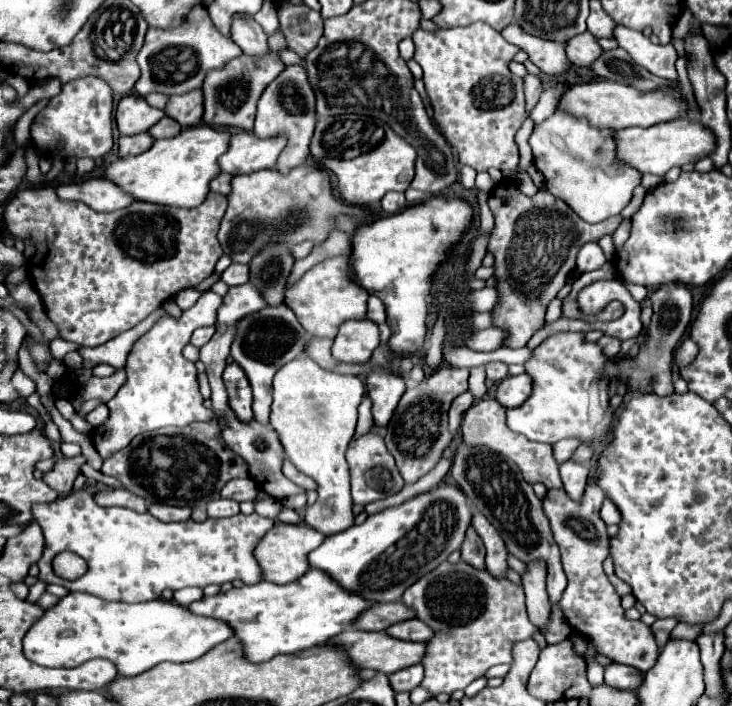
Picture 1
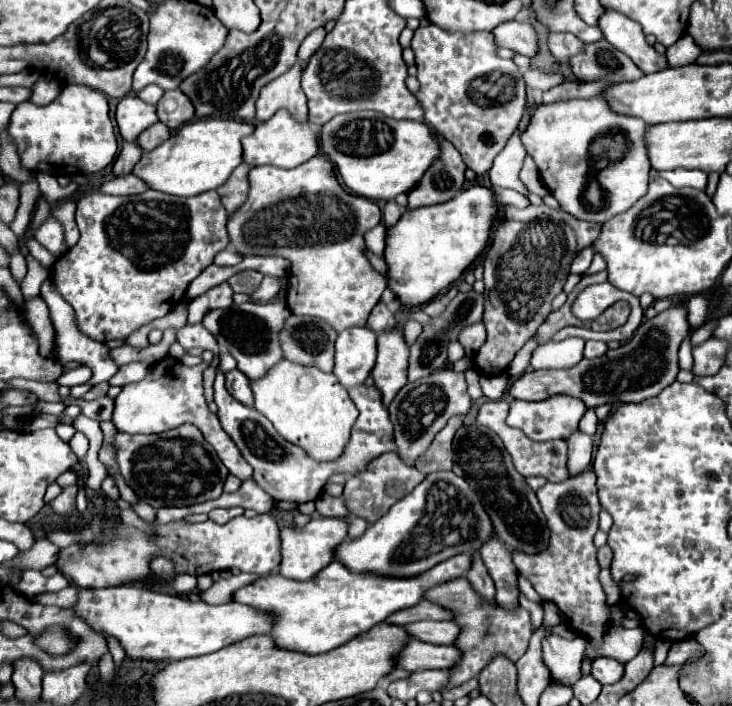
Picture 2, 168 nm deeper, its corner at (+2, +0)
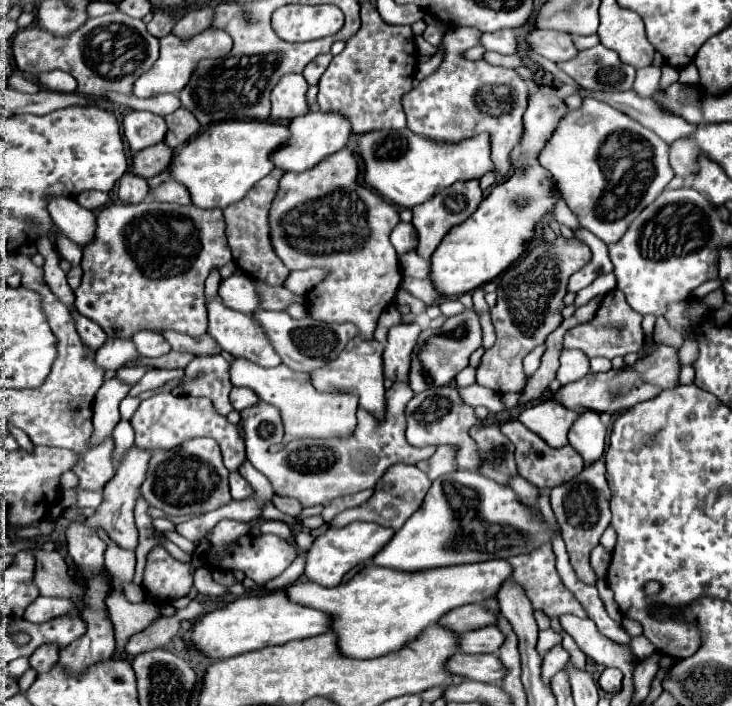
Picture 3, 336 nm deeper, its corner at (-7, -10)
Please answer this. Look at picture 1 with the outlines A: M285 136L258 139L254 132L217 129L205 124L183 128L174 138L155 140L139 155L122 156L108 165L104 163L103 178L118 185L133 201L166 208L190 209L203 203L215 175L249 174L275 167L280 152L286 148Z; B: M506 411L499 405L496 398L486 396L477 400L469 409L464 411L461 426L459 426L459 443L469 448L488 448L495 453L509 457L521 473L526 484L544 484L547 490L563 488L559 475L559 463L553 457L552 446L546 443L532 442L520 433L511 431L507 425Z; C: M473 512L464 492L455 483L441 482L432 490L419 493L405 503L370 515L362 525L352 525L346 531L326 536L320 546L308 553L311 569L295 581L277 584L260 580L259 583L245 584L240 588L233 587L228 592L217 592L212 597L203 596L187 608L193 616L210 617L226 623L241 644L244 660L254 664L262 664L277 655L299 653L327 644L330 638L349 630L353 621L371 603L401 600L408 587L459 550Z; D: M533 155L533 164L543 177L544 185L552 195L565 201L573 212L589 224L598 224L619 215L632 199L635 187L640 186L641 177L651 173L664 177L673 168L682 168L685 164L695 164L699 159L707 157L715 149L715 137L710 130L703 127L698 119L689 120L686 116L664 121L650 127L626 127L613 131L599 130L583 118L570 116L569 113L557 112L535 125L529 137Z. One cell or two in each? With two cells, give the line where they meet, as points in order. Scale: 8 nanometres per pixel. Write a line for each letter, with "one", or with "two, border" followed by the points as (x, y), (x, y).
A: two, border (230, 131), (227, 148), (217, 159), (217, 165), (221, 171)
B: one
C: two, border (311, 568), (322, 570), (345, 590), (371, 602)
D: two, border (613, 131), (611, 138), (614, 141), (614, 159), (618, 163), (630, 166), (642, 175)

